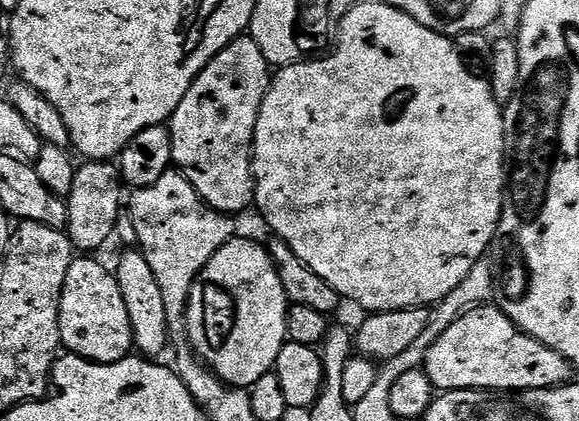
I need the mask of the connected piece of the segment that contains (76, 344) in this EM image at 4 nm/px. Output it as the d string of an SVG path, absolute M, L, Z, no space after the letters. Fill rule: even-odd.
M93 256L74 257L71 268L67 272L67 280L61 293L61 345L68 353L86 358L88 362L118 362L130 357L134 349L133 333L131 332L131 316L127 316L127 304L123 304L123 292L119 292L116 273L109 270Z

